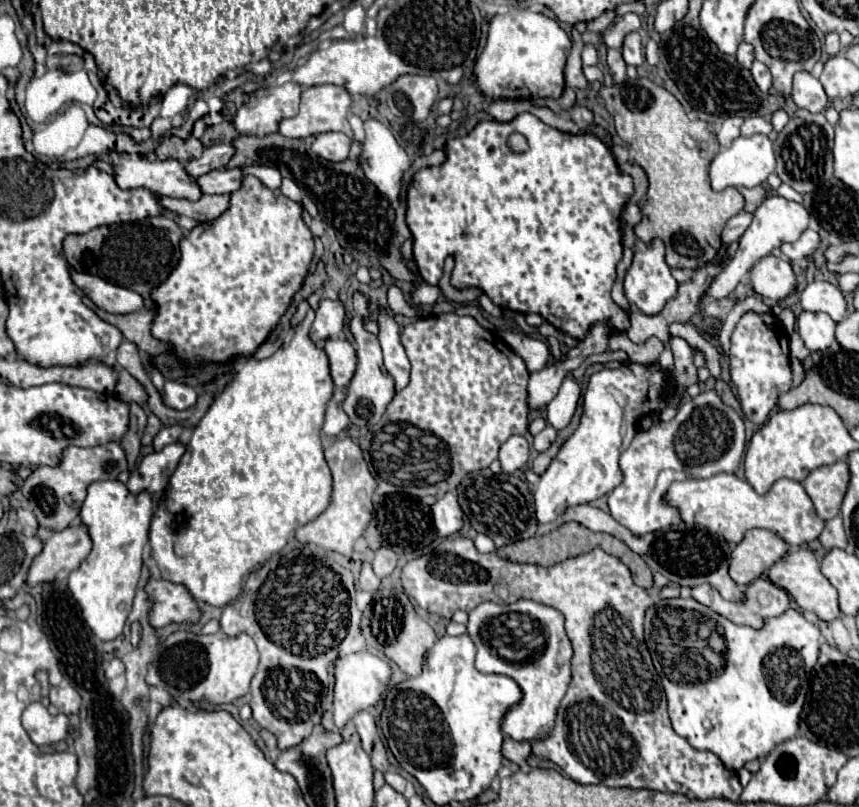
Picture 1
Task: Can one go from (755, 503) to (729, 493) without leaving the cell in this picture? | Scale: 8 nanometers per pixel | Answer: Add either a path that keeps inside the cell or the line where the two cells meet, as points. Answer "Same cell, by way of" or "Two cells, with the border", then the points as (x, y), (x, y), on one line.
Same cell, by way of (742, 498)

